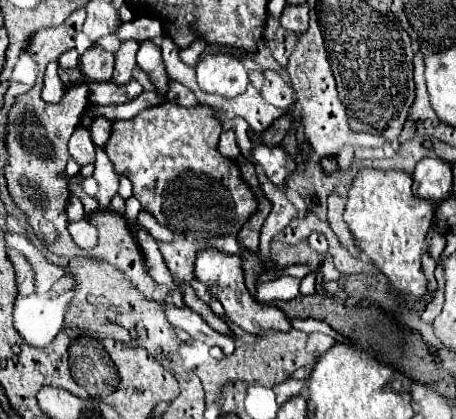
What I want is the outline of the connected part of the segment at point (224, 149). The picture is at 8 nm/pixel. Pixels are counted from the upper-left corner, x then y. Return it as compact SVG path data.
M231 130L223 132L223 136L219 140L219 152L223 156L227 156L227 158L233 158L233 160L239 156L239 146L237 146L236 136Z

